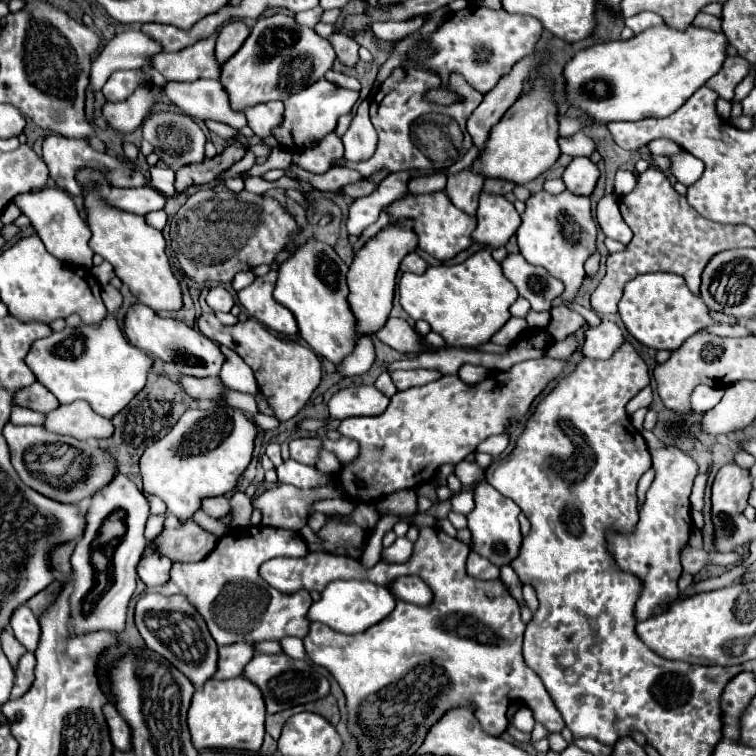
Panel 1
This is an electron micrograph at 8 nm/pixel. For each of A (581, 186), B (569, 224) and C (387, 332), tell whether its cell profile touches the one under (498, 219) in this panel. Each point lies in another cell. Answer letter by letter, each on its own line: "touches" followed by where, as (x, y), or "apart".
A: apart
B: touches (519, 224)
C: apart

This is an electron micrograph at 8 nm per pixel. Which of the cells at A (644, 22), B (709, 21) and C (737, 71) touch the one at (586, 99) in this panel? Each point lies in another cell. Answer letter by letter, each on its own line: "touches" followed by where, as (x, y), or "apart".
A: touches (649, 28)
B: touches (706, 28)
C: touches (717, 72)

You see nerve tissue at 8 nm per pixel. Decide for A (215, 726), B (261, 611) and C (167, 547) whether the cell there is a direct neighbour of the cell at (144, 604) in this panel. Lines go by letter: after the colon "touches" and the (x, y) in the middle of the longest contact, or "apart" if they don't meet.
A: touches (204, 683)
B: touches (194, 608)
C: apart

